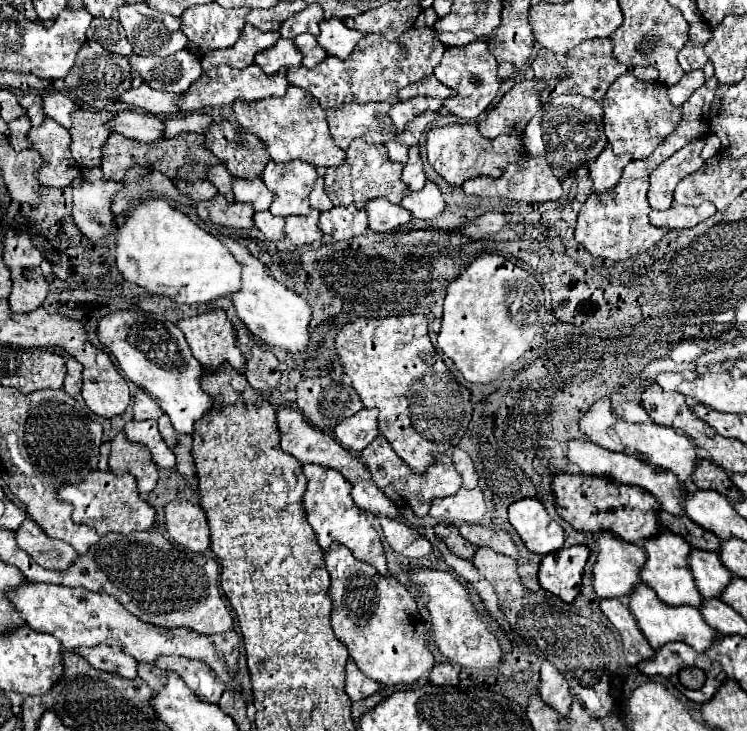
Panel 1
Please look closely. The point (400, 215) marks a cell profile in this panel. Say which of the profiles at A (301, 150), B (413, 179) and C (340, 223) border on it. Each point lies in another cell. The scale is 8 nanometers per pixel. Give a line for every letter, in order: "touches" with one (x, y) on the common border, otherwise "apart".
A: apart
B: apart
C: touches (367, 216)

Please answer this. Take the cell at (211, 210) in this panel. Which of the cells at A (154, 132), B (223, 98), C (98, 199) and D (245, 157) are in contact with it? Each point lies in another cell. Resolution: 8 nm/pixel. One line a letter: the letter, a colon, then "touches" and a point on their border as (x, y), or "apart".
A: apart
B: apart
C: apart
D: apart

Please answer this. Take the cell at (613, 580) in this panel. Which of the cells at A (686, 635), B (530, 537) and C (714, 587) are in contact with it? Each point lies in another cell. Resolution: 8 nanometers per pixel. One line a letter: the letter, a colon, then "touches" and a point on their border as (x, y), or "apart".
A: touches (632, 590)
B: apart
C: apart

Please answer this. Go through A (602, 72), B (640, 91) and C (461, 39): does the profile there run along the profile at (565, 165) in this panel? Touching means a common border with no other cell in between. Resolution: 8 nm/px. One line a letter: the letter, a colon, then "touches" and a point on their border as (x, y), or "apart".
A: touches (573, 93)
B: touches (602, 122)
C: apart

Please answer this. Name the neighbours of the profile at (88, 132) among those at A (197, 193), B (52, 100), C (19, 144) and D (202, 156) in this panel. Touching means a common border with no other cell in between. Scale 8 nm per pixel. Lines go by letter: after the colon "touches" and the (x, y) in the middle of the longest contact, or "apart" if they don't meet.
A: apart
B: touches (70, 118)
C: apart
D: touches (102, 148)

